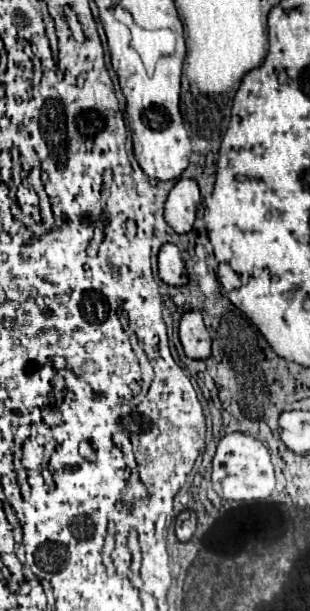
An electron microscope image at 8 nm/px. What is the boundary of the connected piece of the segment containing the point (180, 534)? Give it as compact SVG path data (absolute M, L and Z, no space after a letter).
M184 509L178 517L176 517L176 537L178 541L188 541L194 535L196 529L196 515L188 509Z

